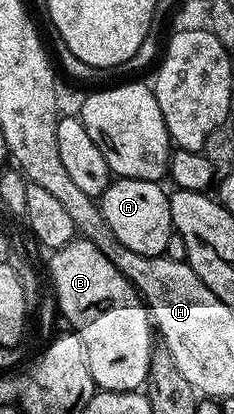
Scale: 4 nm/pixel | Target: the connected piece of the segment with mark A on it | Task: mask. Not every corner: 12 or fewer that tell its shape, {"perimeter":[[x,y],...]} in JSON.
{"perimeter":[[117,177],[98,199],[110,232],[158,257],[174,236],[169,191]]}

